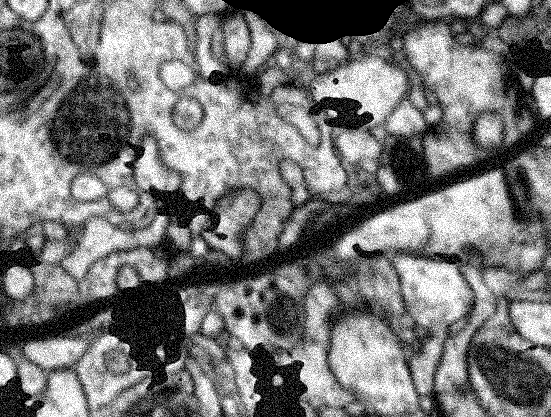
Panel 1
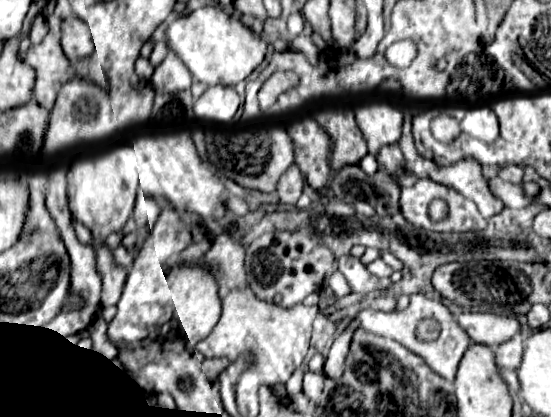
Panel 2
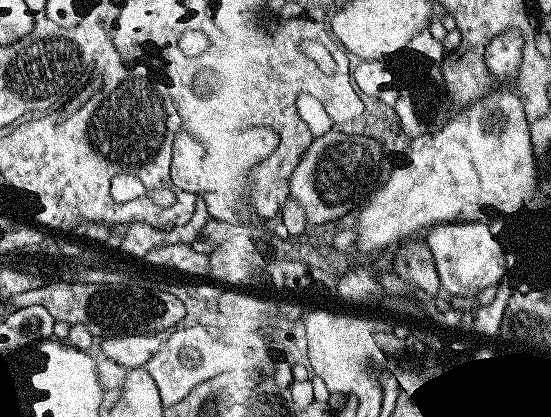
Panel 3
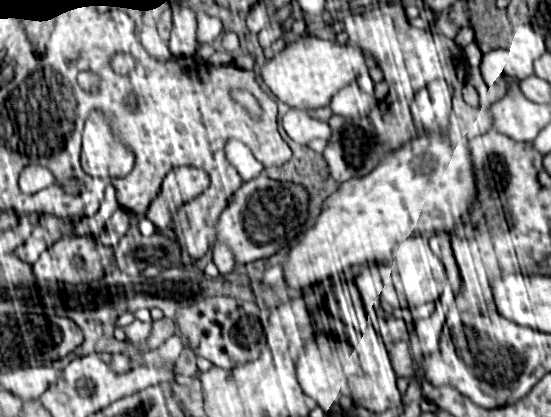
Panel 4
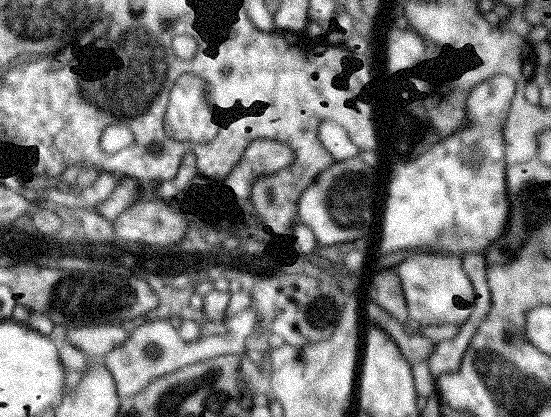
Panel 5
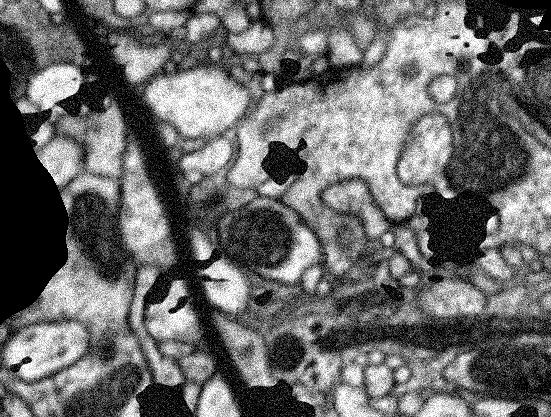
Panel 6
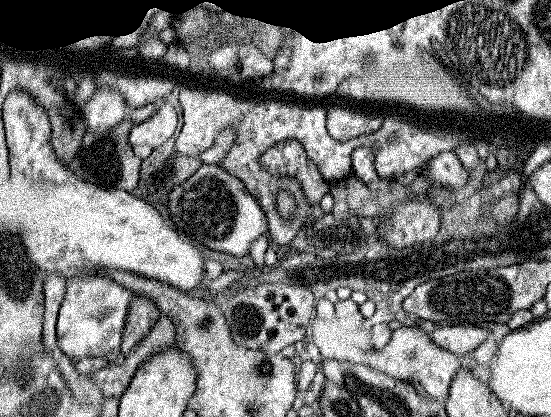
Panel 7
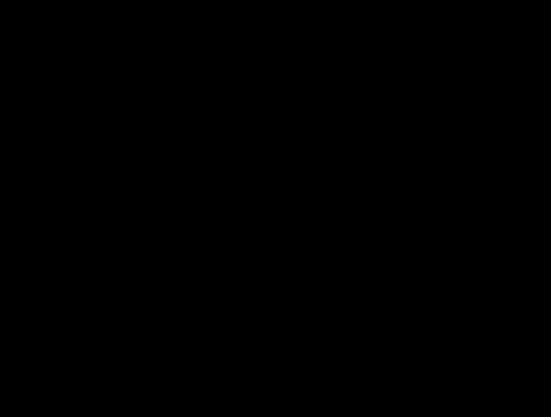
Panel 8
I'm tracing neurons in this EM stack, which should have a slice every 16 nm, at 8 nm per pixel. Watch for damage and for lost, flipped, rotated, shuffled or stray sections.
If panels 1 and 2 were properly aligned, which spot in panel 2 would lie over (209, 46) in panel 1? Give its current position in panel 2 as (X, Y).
(369, 23)

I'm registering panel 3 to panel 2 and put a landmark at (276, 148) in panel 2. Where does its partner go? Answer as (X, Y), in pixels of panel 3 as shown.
(310, 176)

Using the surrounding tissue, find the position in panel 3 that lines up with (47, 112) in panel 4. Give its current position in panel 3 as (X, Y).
(138, 123)

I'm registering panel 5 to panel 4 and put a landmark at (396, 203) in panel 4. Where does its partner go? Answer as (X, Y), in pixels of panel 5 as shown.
(441, 193)

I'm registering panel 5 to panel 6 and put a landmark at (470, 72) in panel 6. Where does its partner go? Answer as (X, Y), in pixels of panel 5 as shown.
(159, 31)

